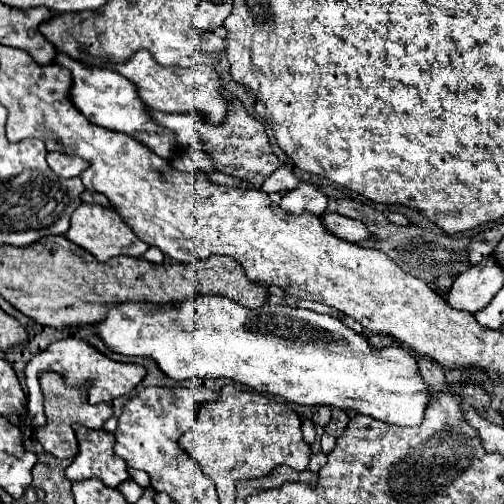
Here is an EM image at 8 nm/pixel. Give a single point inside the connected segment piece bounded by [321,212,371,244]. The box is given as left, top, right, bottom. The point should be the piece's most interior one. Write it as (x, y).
(347, 228)

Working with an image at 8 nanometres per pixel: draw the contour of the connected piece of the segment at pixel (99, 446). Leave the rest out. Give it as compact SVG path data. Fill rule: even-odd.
M75 424L73 430L79 440L79 454L65 470L65 476L71 482L99 478L105 486L115 488L129 478L127 464L113 452L113 434L105 430L89 430L83 424Z

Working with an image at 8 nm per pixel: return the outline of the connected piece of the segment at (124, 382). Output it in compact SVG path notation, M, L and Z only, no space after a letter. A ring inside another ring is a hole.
M67 338L67 340L53 342L45 352L37 354L25 368L27 388L29 388L29 414L27 414L27 420L33 426L43 426L45 424L43 394L41 394L41 386L39 386L39 374L41 372L59 372L61 376L65 376L69 386L75 386L79 382L91 384L89 390L87 390L89 392L89 402L99 404L99 402L109 402L117 396L125 396L131 390L135 390L135 386L145 378L147 368L141 366L141 364L133 364L133 362L115 362L115 360L107 358L105 354L101 354L97 348L93 348L87 340Z

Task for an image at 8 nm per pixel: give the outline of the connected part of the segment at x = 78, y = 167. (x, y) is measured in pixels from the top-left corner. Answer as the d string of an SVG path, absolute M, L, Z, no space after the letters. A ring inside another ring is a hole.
M51 152L51 154L47 154L47 164L49 164L51 170L53 170L57 176L61 176L61 178L79 176L79 172L87 168L87 162L85 162L85 160L73 158L73 156L67 156L67 154L61 154L61 152Z

